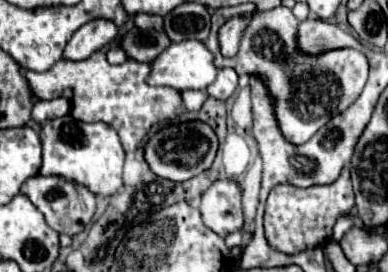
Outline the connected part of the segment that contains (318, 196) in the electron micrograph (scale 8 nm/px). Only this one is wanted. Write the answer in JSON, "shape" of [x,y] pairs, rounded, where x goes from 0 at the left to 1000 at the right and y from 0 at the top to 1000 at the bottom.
{"shape":[[[881,621],[876,651],[851,680],[804,680],[773,695],[742,673],[711,680],[686,739],[680,842],[691,893],[727,930],[773,930],[799,908],[835,908],[856,864],[866,805],[902,783],[912,761],[912,702],[902,680],[902,629]]]}

